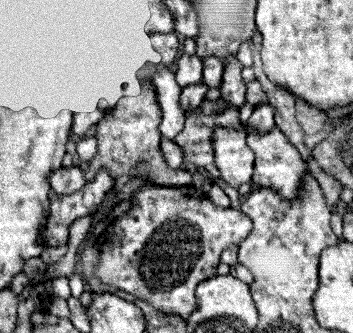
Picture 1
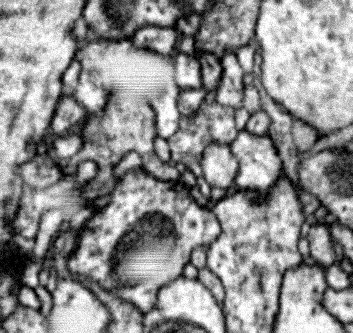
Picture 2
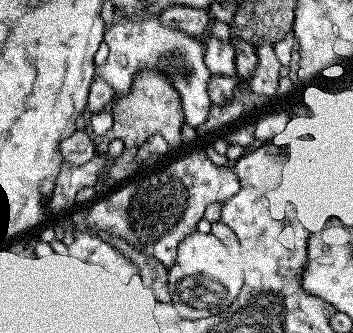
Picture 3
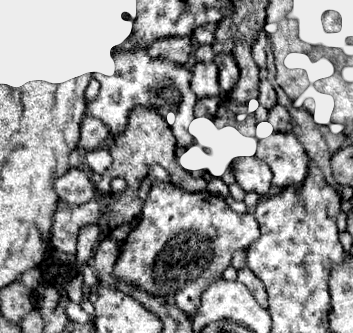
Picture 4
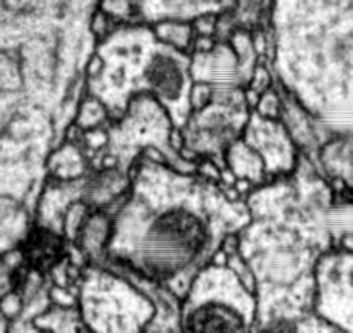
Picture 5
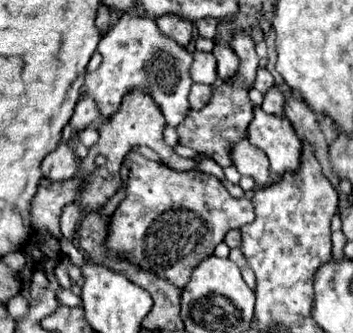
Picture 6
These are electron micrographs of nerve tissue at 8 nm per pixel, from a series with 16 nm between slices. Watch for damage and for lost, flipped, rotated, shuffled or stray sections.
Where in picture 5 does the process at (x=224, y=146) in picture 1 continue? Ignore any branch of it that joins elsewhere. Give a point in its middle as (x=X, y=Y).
(x=243, y=162)

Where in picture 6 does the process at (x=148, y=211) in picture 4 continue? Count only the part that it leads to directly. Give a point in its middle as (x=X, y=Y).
(x=174, y=218)

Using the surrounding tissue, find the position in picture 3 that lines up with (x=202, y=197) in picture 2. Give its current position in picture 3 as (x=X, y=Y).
(x=218, y=156)

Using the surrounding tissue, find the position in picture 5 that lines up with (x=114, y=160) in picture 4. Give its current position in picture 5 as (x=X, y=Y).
(x=110, y=140)

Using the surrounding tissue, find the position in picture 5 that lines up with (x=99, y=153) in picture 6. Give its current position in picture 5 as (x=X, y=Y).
(x=108, y=154)

